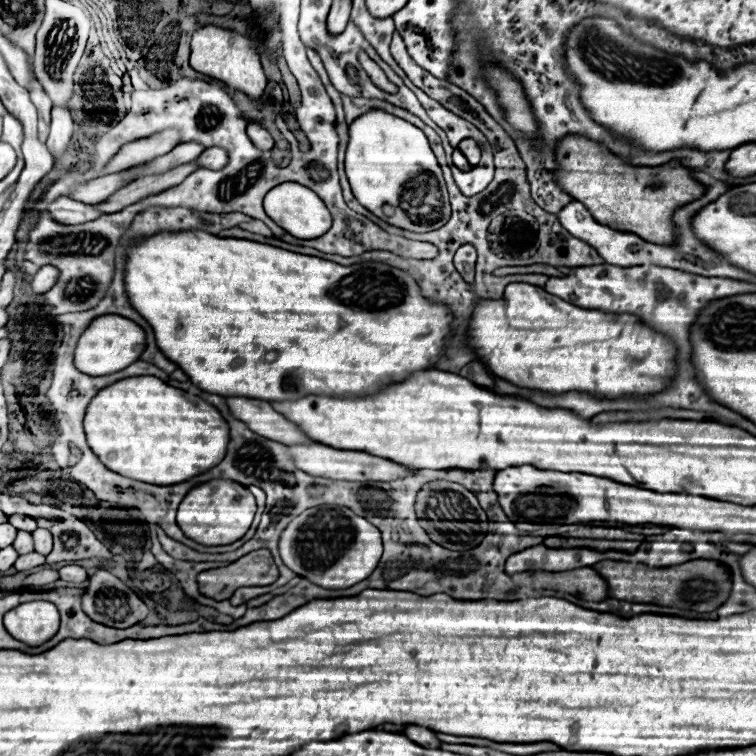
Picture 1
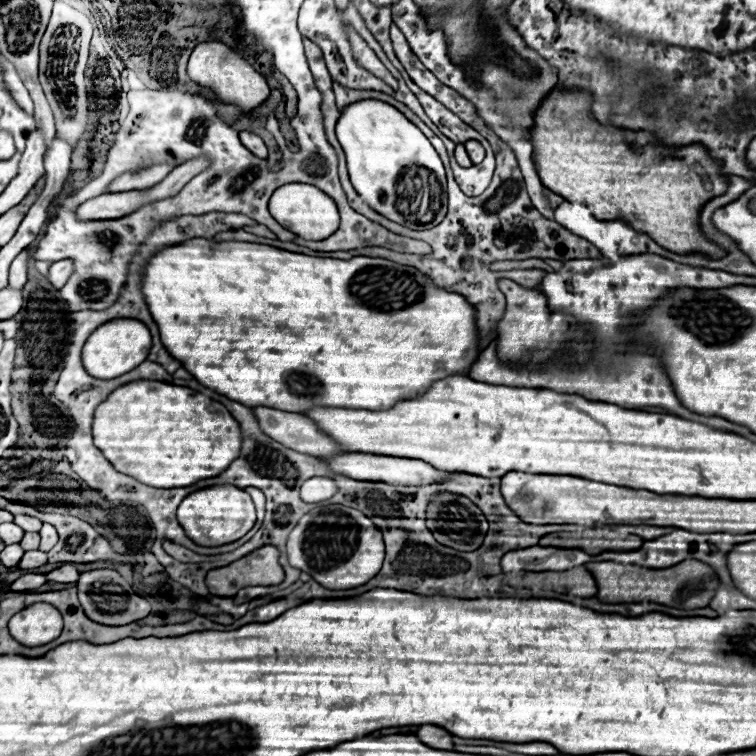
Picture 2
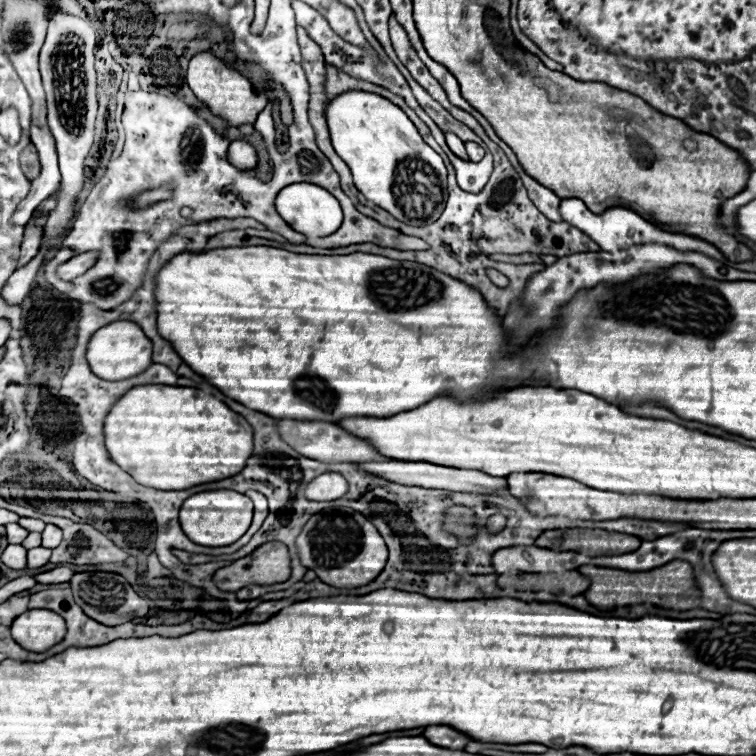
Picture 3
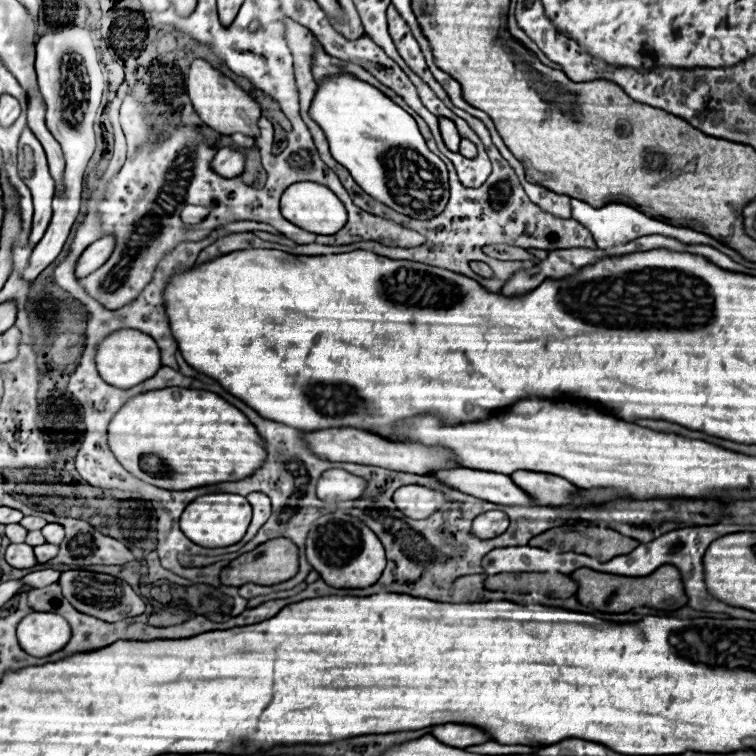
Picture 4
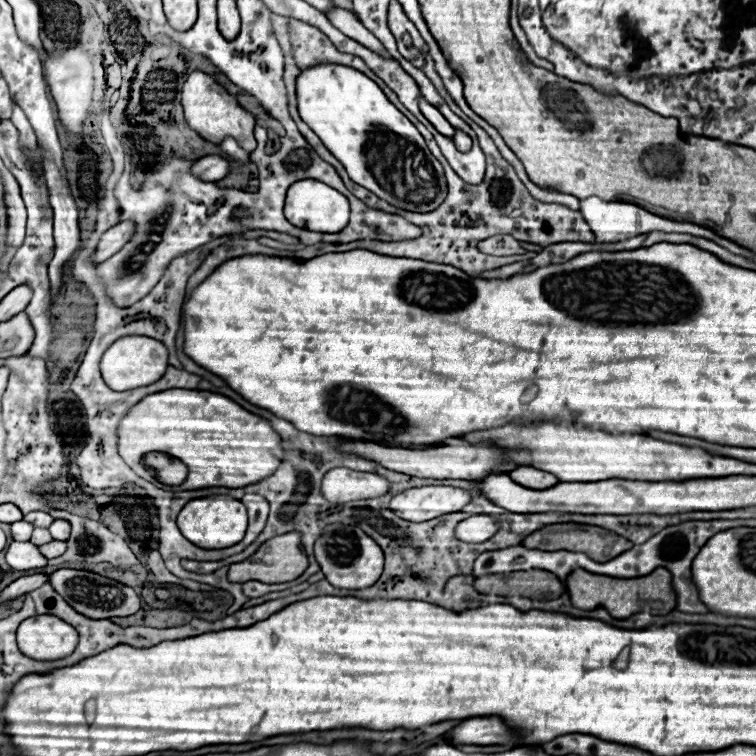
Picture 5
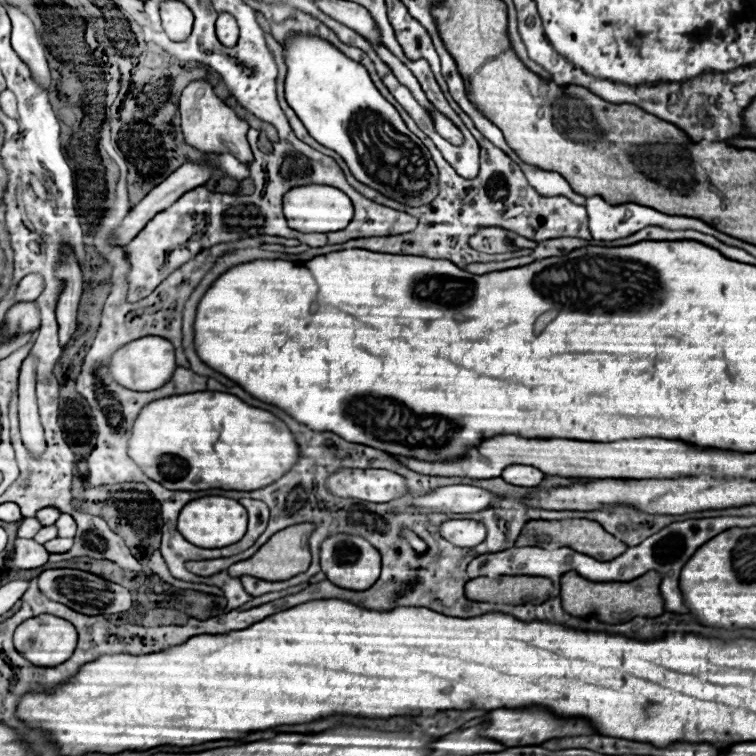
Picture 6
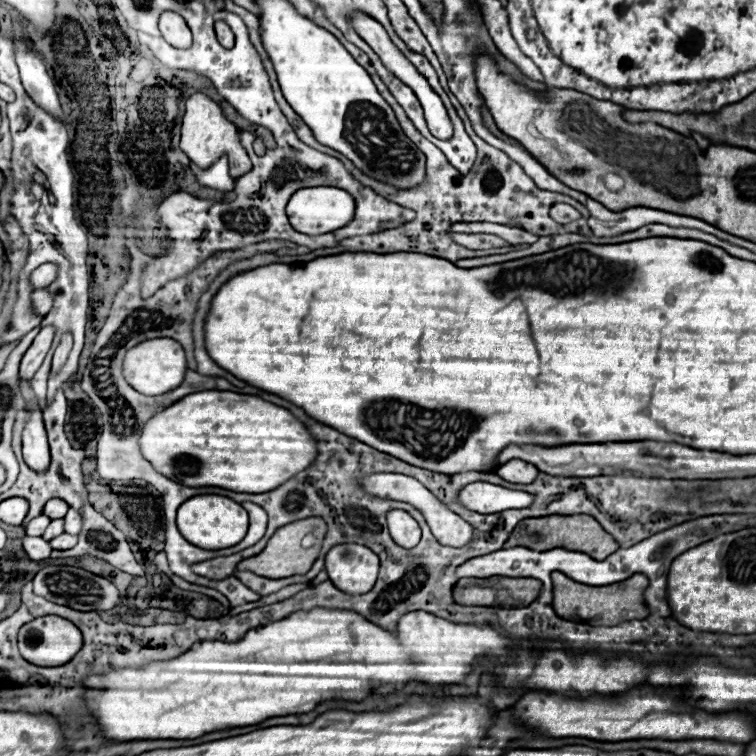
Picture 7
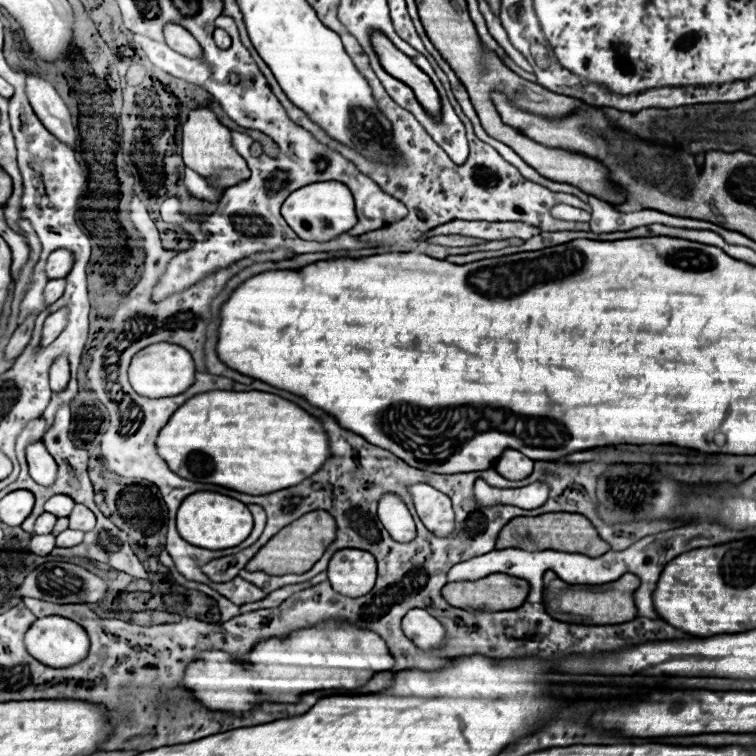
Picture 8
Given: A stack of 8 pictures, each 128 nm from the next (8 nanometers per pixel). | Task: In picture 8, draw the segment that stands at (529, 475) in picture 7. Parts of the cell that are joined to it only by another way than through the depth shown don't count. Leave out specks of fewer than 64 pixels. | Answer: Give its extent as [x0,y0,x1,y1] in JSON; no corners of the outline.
[496,450,534,480]

